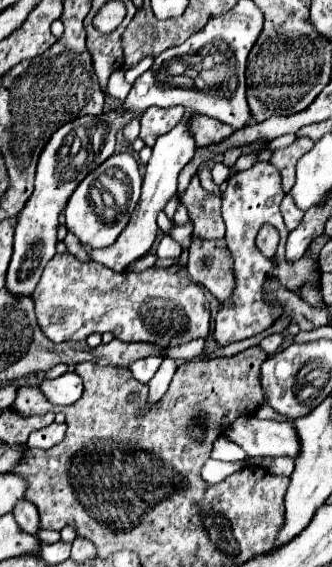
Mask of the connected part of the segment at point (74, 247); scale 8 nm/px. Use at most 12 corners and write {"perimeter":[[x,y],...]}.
{"perimeter":[[67,231],[64,243],[68,252],[79,261],[89,262],[91,257],[81,247],[74,234]]}

